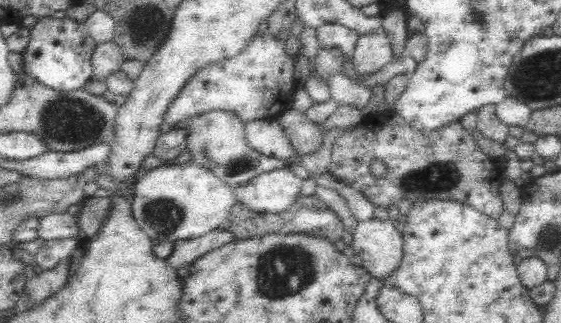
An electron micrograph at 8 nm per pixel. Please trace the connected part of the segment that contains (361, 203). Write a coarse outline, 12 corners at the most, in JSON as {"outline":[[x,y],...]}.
{"outline":[[331,174],[315,179],[343,197],[357,222],[371,221],[376,208],[359,191]]}

